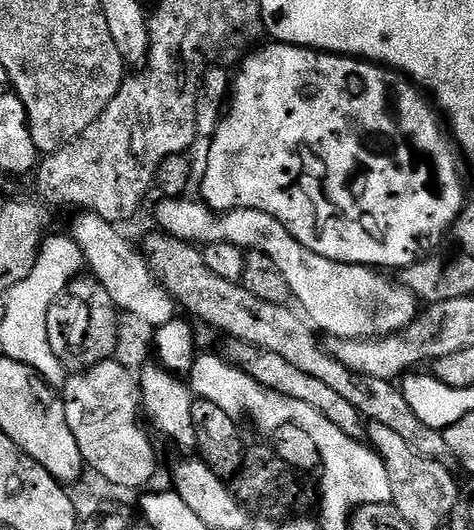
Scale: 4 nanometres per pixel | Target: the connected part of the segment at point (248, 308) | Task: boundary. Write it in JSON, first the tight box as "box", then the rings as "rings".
{"box":[142,233,453,465],"rings":[[[167,233],[157,234],[145,237],[142,254],[156,275],[156,280],[171,293],[183,310],[185,307],[190,314],[197,315],[214,330],[221,331],[224,337],[240,339],[270,353],[278,353],[285,361],[290,361],[290,365],[302,369],[302,373],[310,373],[310,377],[330,385],[330,389],[346,397],[346,401],[350,401],[350,405],[354,405],[354,409],[358,409],[365,420],[386,425],[394,429],[398,437],[406,437],[409,445],[421,455],[437,459],[445,465],[453,462],[452,451],[446,445],[443,434],[423,424],[415,416],[401,388],[393,380],[351,371],[328,352],[323,342],[316,340],[317,332],[313,324],[299,310],[291,311],[291,306],[274,305],[270,301],[262,301],[262,297],[254,297],[254,293],[250,293],[243,282],[225,281],[218,277],[218,273],[213,273],[206,265],[204,252],[199,246],[186,239],[175,239]]]}

